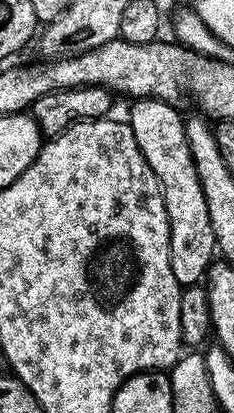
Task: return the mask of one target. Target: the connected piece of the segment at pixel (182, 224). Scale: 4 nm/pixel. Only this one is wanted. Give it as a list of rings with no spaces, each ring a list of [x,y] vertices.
[[[137,99],[130,105],[133,106],[129,109],[127,123],[135,135],[135,143],[139,143],[143,159],[147,159],[151,171],[157,176],[169,216],[171,272],[182,287],[196,285],[214,264],[217,240],[215,231],[211,231],[211,215],[207,215],[207,199],[203,199],[203,187],[191,159],[182,114],[166,101]]]

